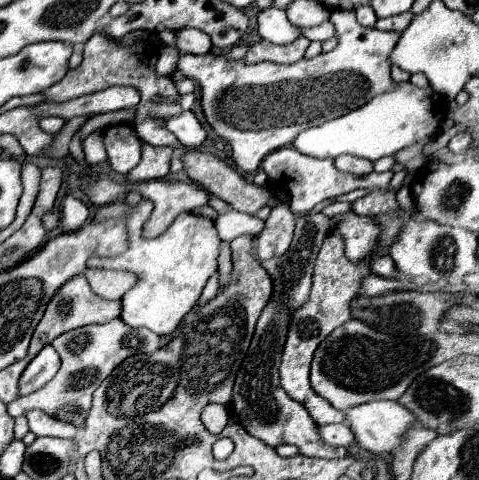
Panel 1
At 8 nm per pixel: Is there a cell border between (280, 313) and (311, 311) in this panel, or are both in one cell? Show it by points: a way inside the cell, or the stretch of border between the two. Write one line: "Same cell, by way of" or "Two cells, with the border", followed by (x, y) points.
Two cells, with the border (279, 368), (290, 321), (293, 319), (295, 311), (298, 311), (308, 301), (312, 287), (314, 266), (318, 257)

